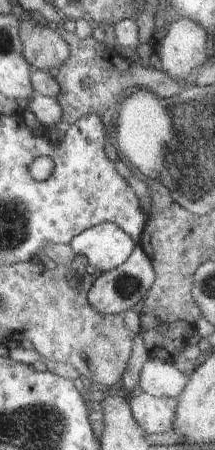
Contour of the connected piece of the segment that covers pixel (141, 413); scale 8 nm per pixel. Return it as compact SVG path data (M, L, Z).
M136 391L128 399L135 421L147 434L170 432L177 400L174 397L155 397L144 391Z

